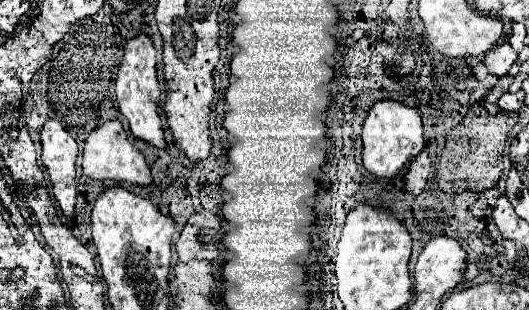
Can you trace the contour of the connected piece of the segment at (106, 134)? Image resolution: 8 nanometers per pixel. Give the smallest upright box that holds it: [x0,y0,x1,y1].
[82,118,150,184]

